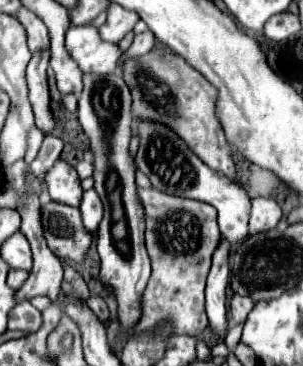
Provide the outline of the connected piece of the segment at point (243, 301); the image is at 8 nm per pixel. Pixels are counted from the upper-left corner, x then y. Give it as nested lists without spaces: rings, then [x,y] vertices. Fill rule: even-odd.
[[[235,294],[229,302],[229,312],[231,312],[231,318],[233,322],[243,322],[247,318],[247,314],[251,312],[251,308],[255,306],[255,302],[247,296],[241,296],[241,294]]]

